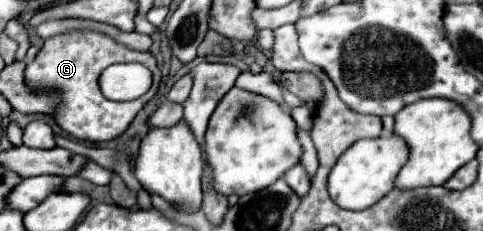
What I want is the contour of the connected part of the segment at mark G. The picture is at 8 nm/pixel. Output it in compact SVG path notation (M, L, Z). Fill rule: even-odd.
M70 31L64 35L56 35L44 41L42 49L34 57L32 63L26 65L24 71L24 81L28 89L54 89L56 95L60 97L60 103L56 107L54 121L58 123L60 129L64 129L68 135L80 139L80 141L110 141L120 137L132 119L138 115L138 111L156 95L158 85L160 85L160 69L156 65L156 59L146 51L134 51L128 47L118 45L114 39L94 33L94 31ZM136 61L146 65L154 73L154 83L150 91L136 99L136 101L116 102L108 101L100 87L98 87L98 77L100 73L112 65L112 63L128 63Z

